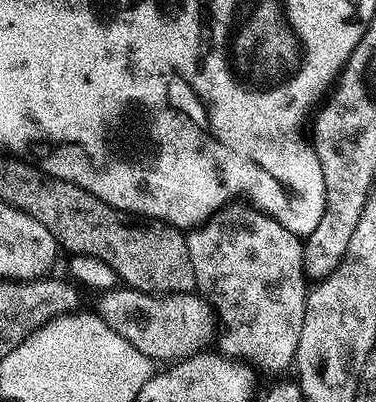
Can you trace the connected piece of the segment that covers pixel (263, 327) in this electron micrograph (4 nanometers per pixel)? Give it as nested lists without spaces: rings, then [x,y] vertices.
[[[230,205],[222,207],[216,211],[211,218],[206,219],[204,223],[192,228],[187,235],[187,249],[191,253],[191,265],[195,269],[198,280],[205,279],[221,279],[217,283],[217,287],[223,294],[229,295],[229,299],[237,307],[249,311],[249,319],[245,319],[242,323],[237,323],[225,336],[222,334],[220,350],[230,357],[236,357],[242,361],[248,361],[250,364],[256,365],[258,368],[266,367],[269,371],[281,371],[285,366],[292,364],[297,358],[297,346],[299,345],[299,333],[303,329],[303,317],[305,316],[305,297],[307,294],[307,276],[305,274],[305,266],[303,265],[303,253],[305,252],[302,240],[295,234],[287,230],[279,221],[275,221],[269,215],[264,215],[262,211],[254,209],[249,205]]]

